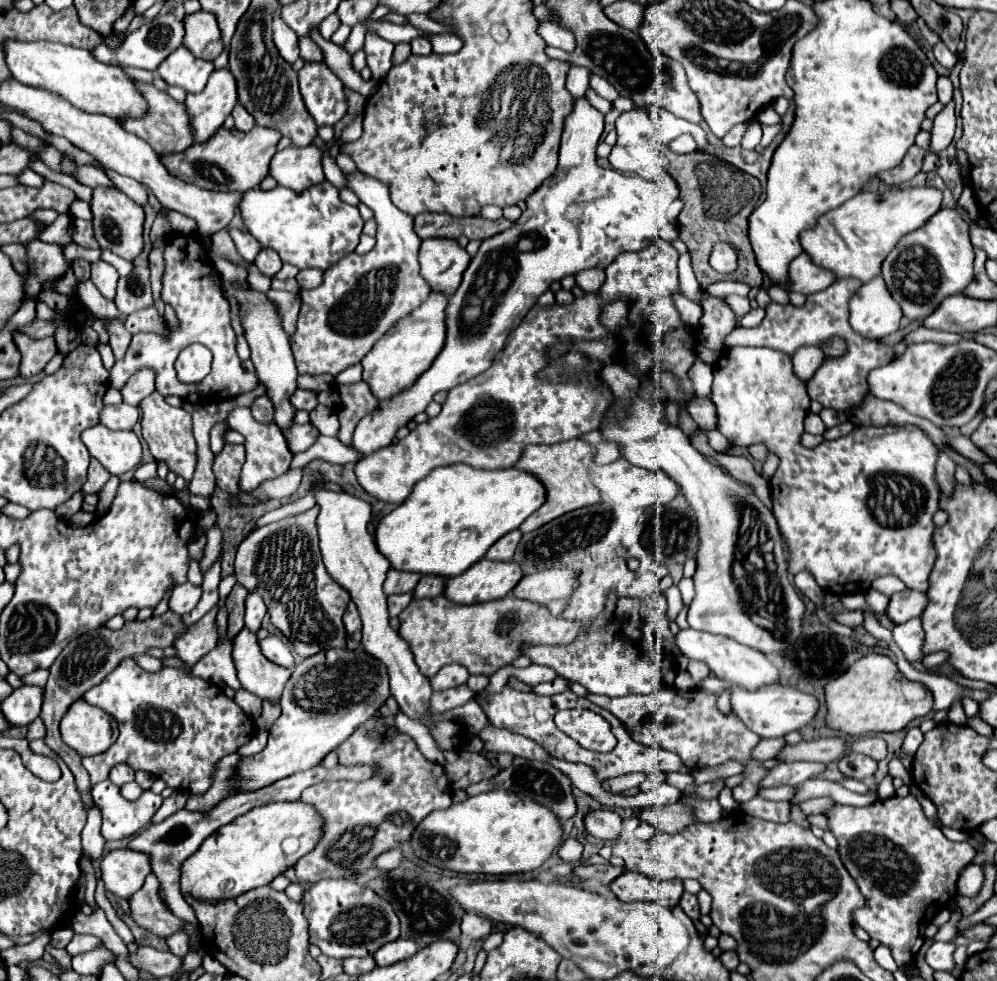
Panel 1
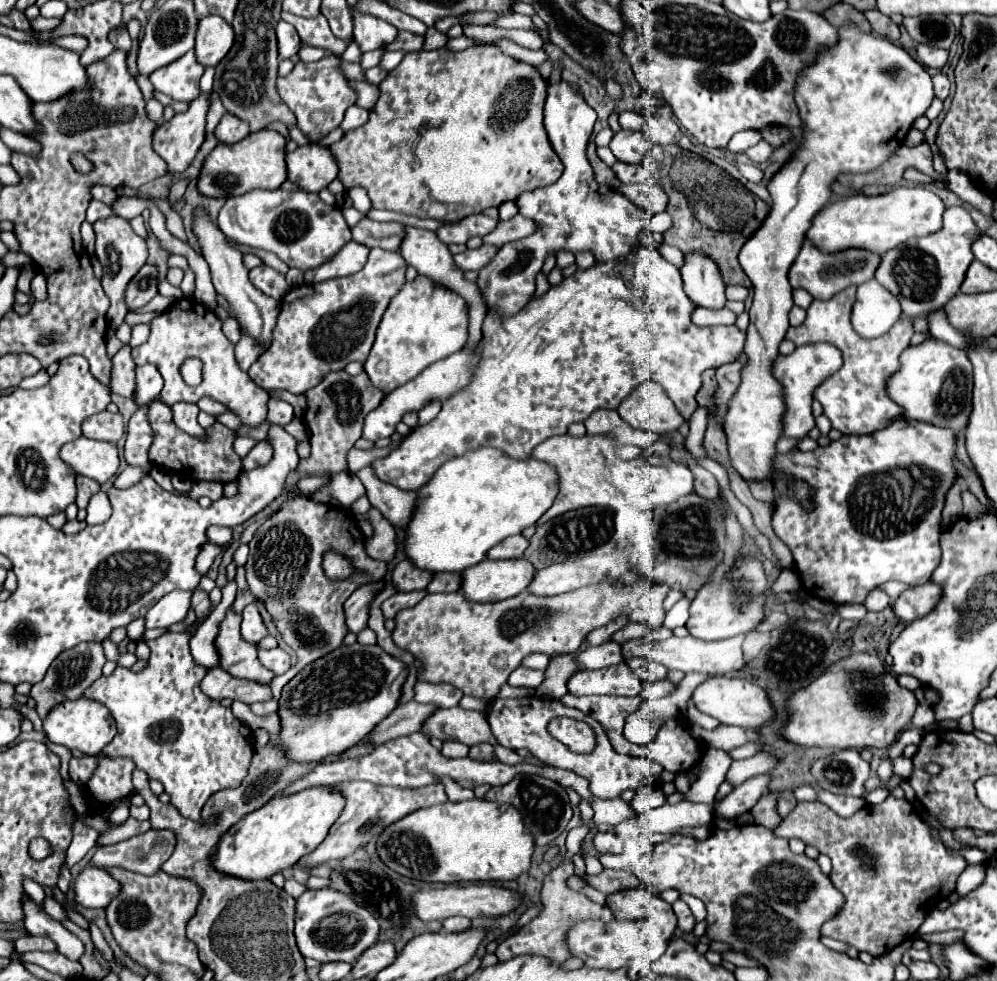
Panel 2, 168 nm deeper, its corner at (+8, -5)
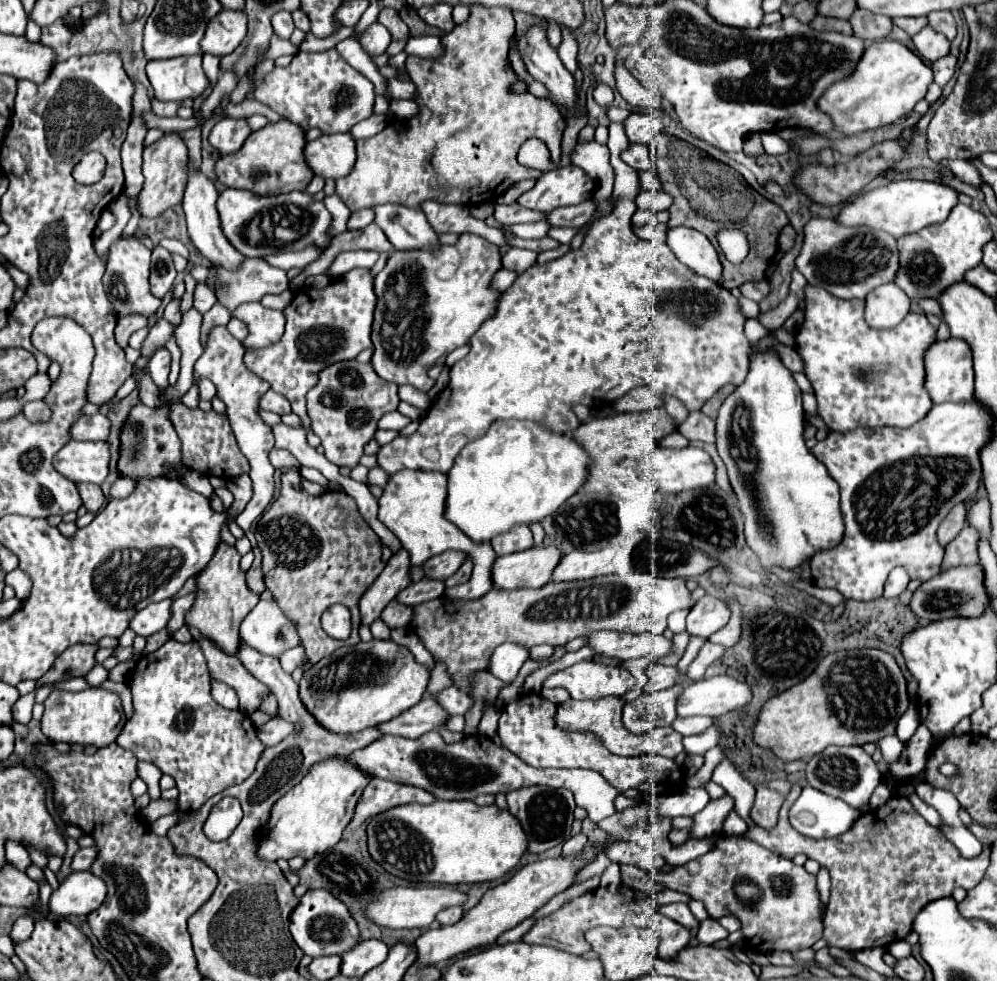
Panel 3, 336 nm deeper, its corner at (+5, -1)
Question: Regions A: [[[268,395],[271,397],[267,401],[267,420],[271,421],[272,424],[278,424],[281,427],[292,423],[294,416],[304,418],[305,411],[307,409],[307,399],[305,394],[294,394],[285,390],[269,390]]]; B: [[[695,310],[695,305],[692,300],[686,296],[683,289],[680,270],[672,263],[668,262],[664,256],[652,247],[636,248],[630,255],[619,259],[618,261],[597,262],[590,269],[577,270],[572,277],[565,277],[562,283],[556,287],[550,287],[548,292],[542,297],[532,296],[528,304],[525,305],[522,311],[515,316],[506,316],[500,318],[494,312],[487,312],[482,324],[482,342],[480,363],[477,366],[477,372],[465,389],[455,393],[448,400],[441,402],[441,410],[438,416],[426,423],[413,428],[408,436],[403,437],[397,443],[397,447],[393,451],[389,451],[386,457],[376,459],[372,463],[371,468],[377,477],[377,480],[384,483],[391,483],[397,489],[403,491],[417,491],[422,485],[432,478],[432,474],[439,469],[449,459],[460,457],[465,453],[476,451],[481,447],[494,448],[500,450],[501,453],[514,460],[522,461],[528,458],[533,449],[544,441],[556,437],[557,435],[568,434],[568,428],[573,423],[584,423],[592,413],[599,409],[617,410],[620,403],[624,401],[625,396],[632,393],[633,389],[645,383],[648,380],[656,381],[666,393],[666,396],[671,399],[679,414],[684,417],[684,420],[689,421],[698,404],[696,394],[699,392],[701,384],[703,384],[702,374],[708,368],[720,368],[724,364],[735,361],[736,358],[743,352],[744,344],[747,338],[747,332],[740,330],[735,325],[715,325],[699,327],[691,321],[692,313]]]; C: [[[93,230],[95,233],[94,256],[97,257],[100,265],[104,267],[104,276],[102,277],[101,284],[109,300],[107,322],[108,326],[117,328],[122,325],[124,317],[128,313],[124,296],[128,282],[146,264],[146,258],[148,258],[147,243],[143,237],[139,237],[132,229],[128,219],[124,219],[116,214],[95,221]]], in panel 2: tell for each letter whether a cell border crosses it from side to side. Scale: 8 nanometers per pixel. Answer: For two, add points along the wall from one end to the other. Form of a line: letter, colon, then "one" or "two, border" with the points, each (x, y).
A: two, border (271, 398), (278, 397), (284, 399), (292, 407), (295, 415)
B: one
C: one

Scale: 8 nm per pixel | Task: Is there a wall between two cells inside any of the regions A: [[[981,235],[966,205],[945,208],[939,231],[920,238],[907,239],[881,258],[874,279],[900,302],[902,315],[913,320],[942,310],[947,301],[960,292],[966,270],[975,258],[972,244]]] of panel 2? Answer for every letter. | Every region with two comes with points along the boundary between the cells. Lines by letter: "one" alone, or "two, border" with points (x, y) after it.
A: one

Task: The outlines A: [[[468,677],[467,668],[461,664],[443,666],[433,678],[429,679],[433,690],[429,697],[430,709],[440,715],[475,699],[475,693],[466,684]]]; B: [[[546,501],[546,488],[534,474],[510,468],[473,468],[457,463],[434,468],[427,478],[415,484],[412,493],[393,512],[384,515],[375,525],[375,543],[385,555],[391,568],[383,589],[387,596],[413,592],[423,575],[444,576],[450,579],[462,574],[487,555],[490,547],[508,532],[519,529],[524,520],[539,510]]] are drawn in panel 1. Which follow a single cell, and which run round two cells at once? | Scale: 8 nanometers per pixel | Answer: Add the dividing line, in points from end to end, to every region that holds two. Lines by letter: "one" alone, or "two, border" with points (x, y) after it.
A: two, border (465, 684), (450, 687), (447, 690), (433, 691)
B: two, border (391, 568), (396, 567), (401, 570), (423, 574)

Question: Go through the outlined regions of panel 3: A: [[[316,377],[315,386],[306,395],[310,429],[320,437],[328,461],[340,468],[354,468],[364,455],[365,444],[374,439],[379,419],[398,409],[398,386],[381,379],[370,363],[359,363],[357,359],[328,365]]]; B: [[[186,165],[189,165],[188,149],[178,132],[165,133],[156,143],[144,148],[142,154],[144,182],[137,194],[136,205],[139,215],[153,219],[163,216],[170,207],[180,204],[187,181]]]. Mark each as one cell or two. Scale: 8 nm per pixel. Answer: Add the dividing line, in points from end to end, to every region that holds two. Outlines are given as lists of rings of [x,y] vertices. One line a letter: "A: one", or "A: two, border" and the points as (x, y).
A: one
B: one

